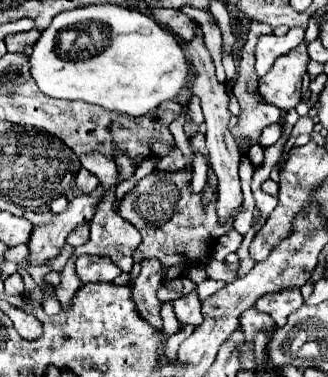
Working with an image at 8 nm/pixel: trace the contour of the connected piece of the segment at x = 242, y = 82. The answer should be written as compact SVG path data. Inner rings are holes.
M252 22L250 32L248 32L248 40L246 40L246 44L242 48L242 58L240 58L240 66L238 66L238 78L234 80L234 88L232 88L234 96L240 102L240 110L242 110L240 116L238 116L240 120L238 120L236 128L232 130L240 150L244 148L244 144L242 144L244 138L250 138L250 144L258 144L258 136L260 136L262 128L272 124L272 122L278 122L278 118L280 118L280 110L276 106L270 106L268 102L264 102L264 98L262 98L262 94L258 90L258 76L254 72L254 46L256 46L258 38L264 36L264 34L272 34L272 28L266 26L266 24L260 24L260 22Z

